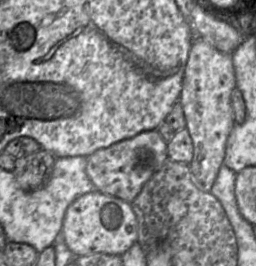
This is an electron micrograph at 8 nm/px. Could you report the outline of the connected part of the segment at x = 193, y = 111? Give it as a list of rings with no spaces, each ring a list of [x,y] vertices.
[[[201,37],[194,38],[184,72],[179,101],[183,107],[186,128],[193,143],[193,157],[189,169],[194,184],[203,192],[210,192],[224,162],[228,136],[235,125],[231,93],[236,87],[232,54],[212,47]]]

